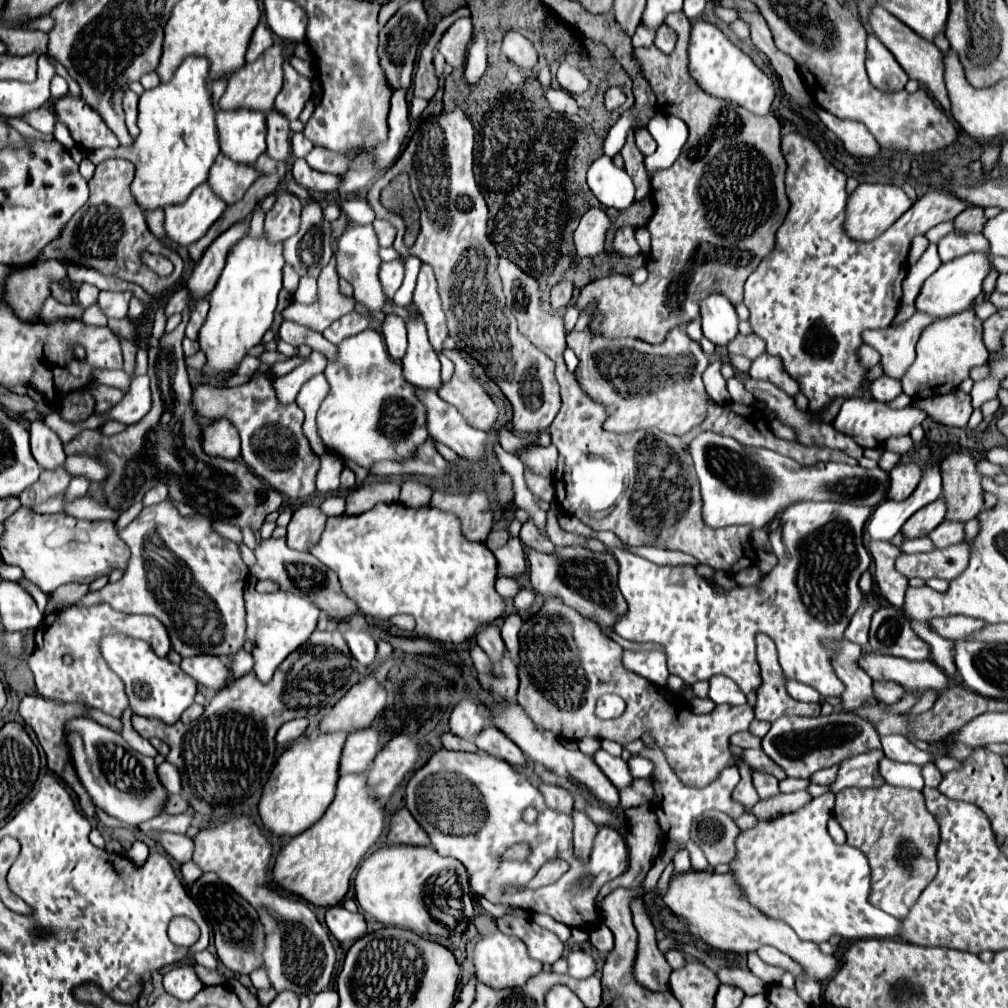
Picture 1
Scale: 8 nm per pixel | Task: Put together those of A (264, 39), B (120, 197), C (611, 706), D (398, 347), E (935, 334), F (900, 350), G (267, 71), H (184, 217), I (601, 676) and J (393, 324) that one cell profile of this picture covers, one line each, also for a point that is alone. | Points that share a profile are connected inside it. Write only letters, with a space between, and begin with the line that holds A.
A
B
C
D J
E
F
G
H
I

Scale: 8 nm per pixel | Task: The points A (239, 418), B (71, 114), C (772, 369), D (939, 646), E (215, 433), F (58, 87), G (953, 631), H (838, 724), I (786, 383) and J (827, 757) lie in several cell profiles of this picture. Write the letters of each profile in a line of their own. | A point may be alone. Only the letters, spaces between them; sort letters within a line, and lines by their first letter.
A
B
C I
D
E
F
G
H J

